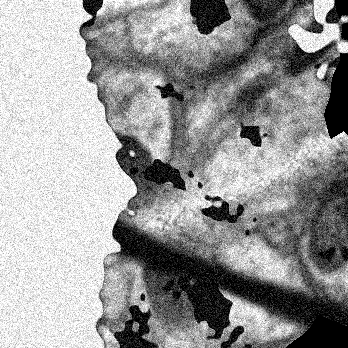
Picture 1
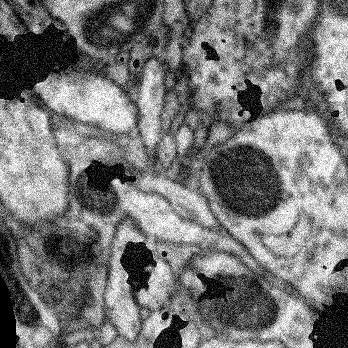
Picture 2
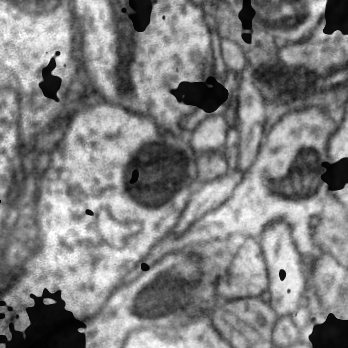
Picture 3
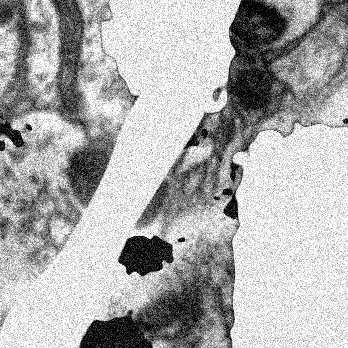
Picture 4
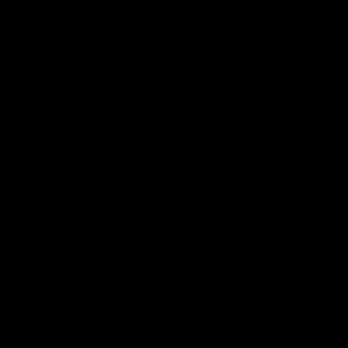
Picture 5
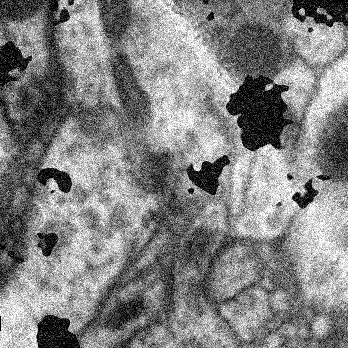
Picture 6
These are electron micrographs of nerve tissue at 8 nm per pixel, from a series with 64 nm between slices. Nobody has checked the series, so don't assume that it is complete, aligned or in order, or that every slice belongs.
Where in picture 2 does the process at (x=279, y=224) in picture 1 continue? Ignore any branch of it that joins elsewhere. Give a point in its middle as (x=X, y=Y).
(x=118, y=73)

